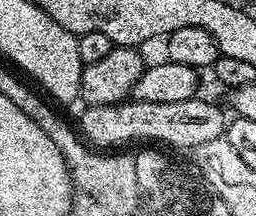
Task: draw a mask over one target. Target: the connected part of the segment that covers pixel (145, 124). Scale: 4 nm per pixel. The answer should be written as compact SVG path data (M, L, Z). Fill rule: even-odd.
M196 96L194 98L190 98L189 100L180 100L177 104L153 104L152 102L136 102L134 100L124 100L116 103L115 105L109 106L90 106L88 105L83 115L80 116L79 122L77 121L78 129L81 131L82 137L86 139L88 143L94 144L96 147L99 145L99 148L119 148L122 142L139 142L142 138L148 138L148 143L151 144L161 144L157 142L164 142L167 146L180 146L181 149L187 150L187 152L194 151L195 147L200 146L201 144L205 144L209 140L217 140L218 138L224 137L225 131L227 129L227 124L229 121L228 115L223 115L223 110L219 106L214 106L211 102L206 102L203 99L203 96Z

